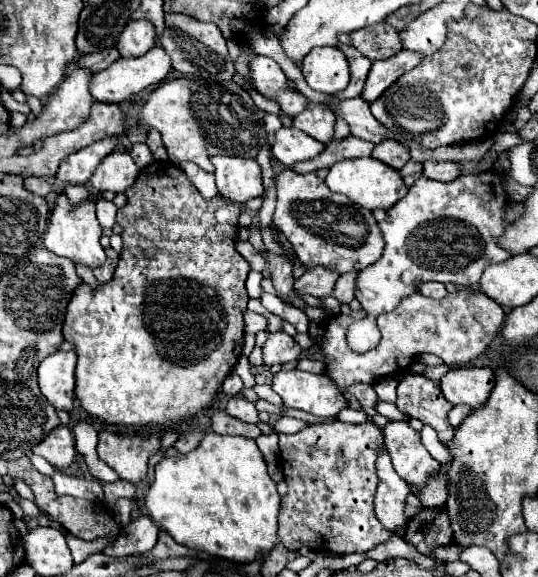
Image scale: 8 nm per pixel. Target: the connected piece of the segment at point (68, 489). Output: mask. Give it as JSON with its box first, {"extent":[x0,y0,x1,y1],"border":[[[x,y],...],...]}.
{"extent":[50,468,104,502],"border":[[[56,468],[50,472],[50,478],[54,480],[54,486],[56,486],[58,494],[88,498],[88,500],[96,500],[96,502],[104,500],[102,486],[96,480],[74,478],[74,476],[68,476],[68,474],[64,474],[62,470],[56,470]]]}

